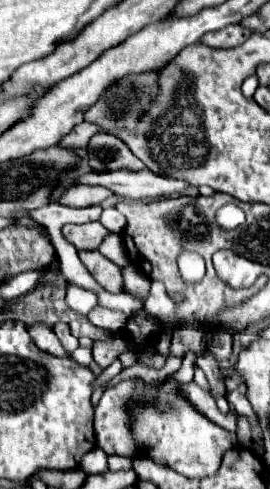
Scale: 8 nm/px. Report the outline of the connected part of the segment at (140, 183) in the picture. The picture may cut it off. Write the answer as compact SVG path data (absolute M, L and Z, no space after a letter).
M144 168L140 172L130 170L114 170L114 172L90 172L78 178L80 184L92 184L92 186L106 186L116 196L128 198L128 200L156 200L166 198L174 192L182 192L190 188L186 180L178 180L172 176L158 176L156 172Z

